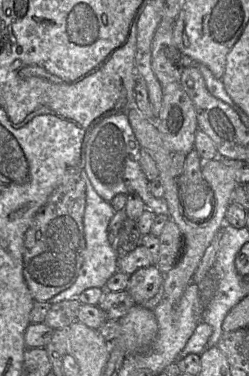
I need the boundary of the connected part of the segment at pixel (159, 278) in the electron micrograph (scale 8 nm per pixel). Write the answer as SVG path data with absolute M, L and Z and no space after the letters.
M152 264L142 267L130 275L126 291L136 304L142 304L153 298L163 284L163 274Z

